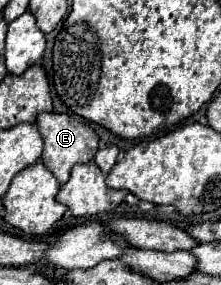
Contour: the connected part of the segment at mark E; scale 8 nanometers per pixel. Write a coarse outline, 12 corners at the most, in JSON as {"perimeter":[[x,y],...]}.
{"perimeter":[[41,113],[43,163],[63,185],[99,135],[77,115]]}

